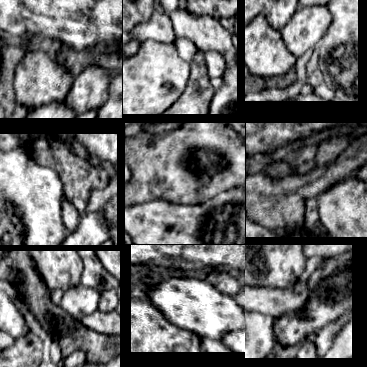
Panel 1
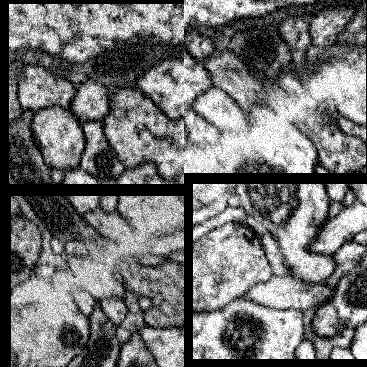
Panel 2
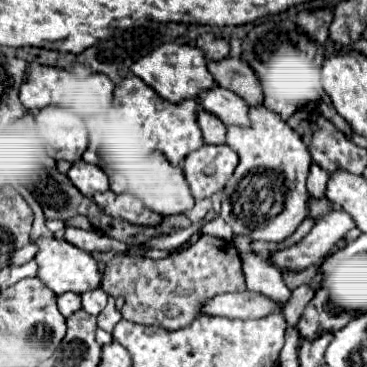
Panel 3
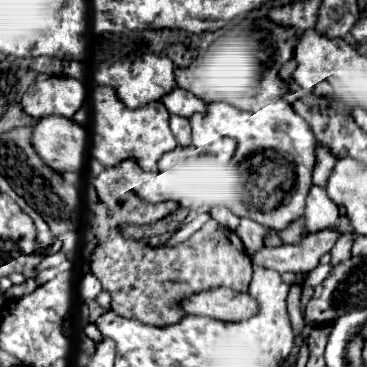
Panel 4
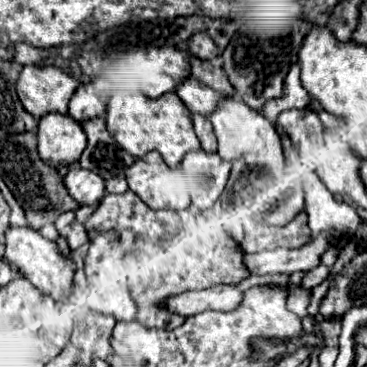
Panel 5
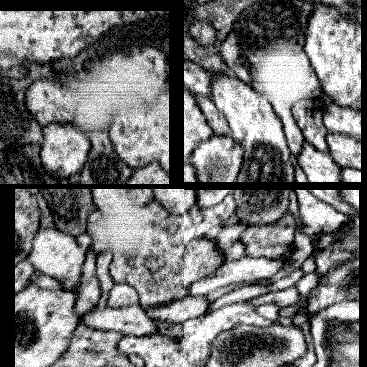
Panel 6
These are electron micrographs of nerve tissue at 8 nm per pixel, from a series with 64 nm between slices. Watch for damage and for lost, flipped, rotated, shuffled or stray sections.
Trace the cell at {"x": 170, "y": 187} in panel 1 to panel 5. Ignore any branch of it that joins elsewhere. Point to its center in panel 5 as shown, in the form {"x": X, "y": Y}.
{"x": 130, "y": 253}

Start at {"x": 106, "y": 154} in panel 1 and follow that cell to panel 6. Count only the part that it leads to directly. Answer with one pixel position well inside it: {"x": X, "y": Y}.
{"x": 354, "y": 63}

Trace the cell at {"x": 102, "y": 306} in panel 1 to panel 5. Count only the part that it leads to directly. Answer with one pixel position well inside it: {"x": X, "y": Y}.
{"x": 119, "y": 186}

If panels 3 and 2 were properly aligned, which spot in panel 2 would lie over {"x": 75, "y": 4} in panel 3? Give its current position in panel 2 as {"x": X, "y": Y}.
{"x": 76, "y": 13}

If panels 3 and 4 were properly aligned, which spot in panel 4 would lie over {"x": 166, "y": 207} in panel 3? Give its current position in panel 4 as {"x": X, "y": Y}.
{"x": 164, "y": 198}

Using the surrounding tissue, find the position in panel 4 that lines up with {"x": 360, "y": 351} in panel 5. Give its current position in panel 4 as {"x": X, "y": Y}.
{"x": 347, "y": 349}

